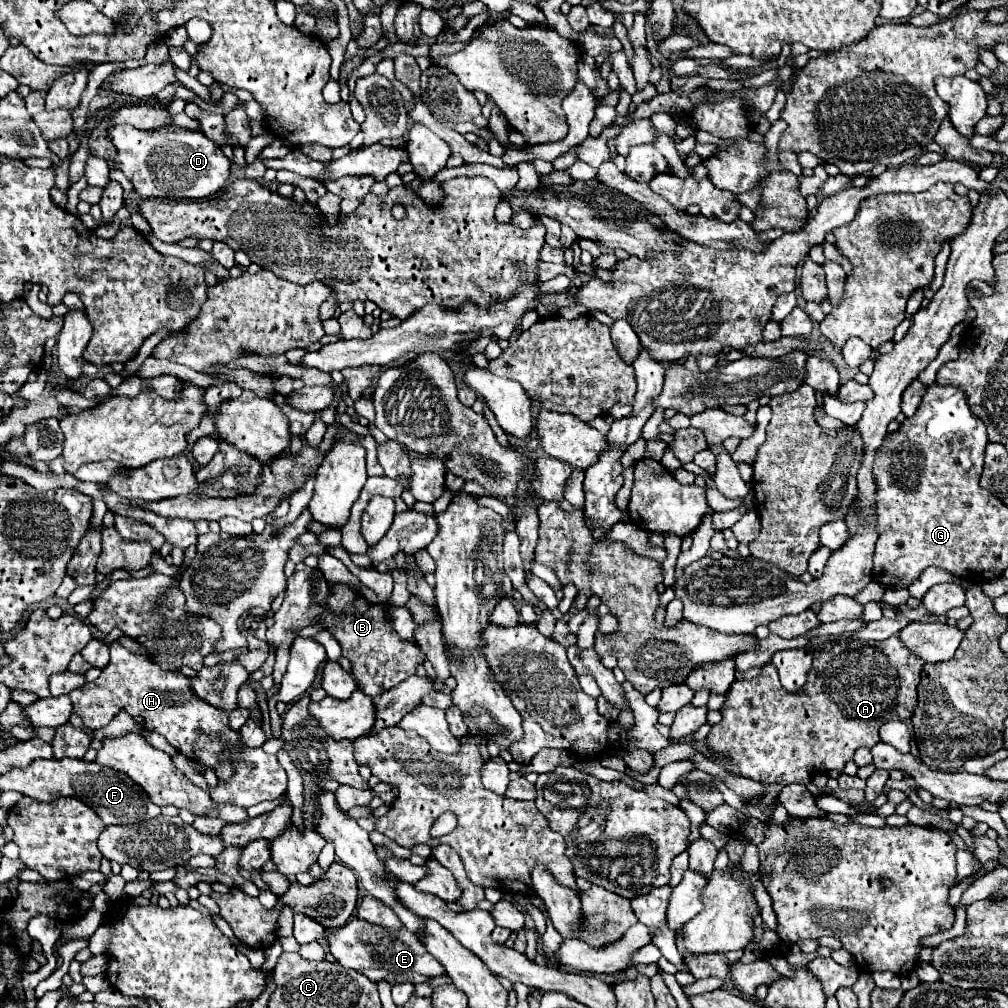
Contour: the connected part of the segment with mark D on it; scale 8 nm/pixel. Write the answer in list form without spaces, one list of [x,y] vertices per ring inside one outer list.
[[[114,125],[112,133],[108,129],[108,139],[116,147],[114,165],[132,181],[134,191],[142,199],[204,199],[220,191],[230,177],[230,161],[224,157],[220,147],[200,131],[188,131],[182,127],[142,131],[132,125]]]

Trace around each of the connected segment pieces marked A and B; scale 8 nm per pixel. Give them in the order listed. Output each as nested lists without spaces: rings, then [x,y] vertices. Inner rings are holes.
[[[890,637],[884,641],[868,641],[866,647],[858,647],[854,651],[852,639],[830,641],[820,653],[816,651],[812,669],[808,671],[808,681],[802,691],[790,693],[780,685],[778,671],[774,663],[768,663],[760,669],[760,675],[754,679],[734,681],[728,699],[724,703],[722,721],[712,727],[706,743],[710,749],[724,757],[736,775],[756,779],[768,787],[768,795],[760,803],[760,809],[766,809],[778,789],[786,787],[788,783],[810,783],[810,777],[816,773],[844,769],[844,763],[852,759],[858,747],[874,747],[880,743],[878,729],[886,721],[906,721],[914,715],[918,693],[916,687],[920,683],[920,671],[924,661],[914,655],[898,637]]]
[[[392,571],[394,577],[394,591],[390,603],[376,603],[372,605],[364,599],[362,593],[348,585],[330,585],[330,595],[326,597],[324,611],[310,623],[320,625],[324,631],[332,633],[332,637],[340,643],[342,655],[350,661],[350,673],[362,693],[368,697],[382,695],[384,691],[392,689],[394,685],[402,683],[404,679],[416,673],[416,667],[424,663],[426,655],[422,653],[420,645],[414,639],[402,639],[392,627],[392,613],[398,607],[404,607],[410,599],[406,589],[406,571]]]

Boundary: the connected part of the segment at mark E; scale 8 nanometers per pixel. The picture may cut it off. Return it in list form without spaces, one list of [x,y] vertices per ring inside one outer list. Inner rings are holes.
[[[354,917],[344,927],[340,927],[338,933],[330,933],[326,941],[328,941],[328,951],[334,955],[334,959],[342,967],[364,973],[372,983],[388,981],[390,985],[396,985],[396,983],[418,985],[432,977],[444,975],[444,967],[440,967],[440,963],[432,959],[426,947],[416,939],[416,935],[412,935],[410,931],[404,931],[404,927],[386,929]]]

